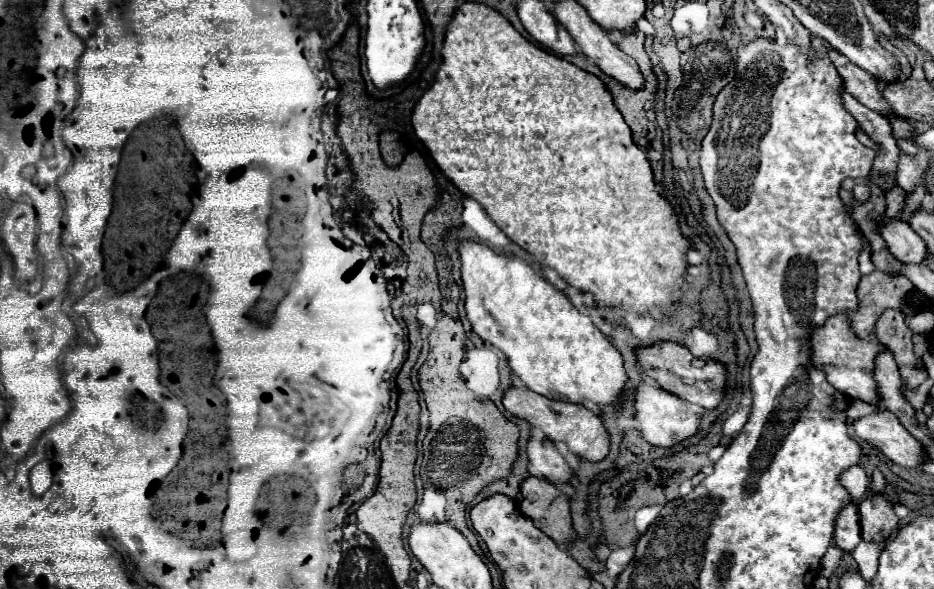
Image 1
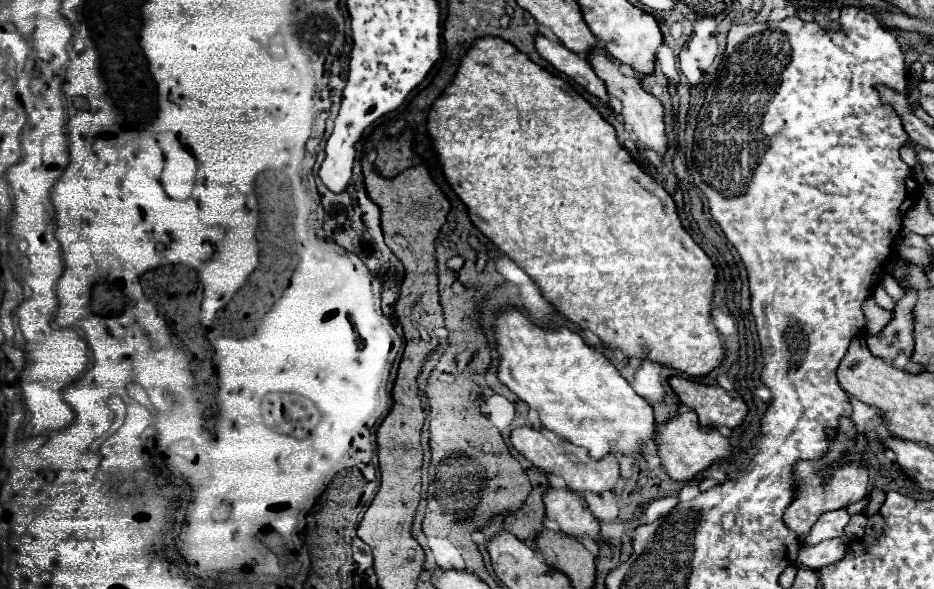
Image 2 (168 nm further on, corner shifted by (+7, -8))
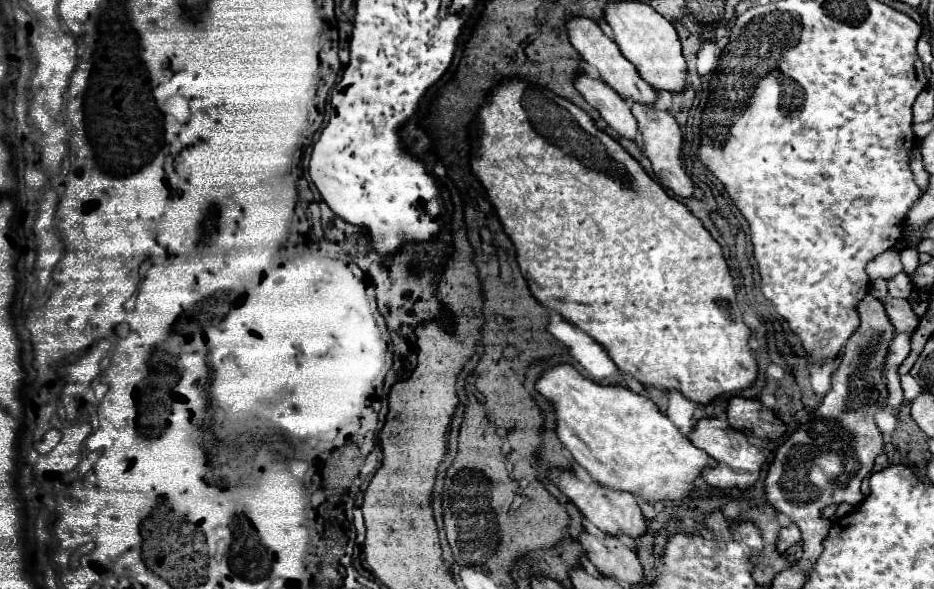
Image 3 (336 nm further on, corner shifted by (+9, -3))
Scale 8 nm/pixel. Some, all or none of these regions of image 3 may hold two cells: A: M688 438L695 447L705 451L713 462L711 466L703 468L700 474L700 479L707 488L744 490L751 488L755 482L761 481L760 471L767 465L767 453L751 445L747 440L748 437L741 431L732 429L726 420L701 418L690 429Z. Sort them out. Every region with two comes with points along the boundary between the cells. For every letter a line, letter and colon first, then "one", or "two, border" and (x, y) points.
A: one

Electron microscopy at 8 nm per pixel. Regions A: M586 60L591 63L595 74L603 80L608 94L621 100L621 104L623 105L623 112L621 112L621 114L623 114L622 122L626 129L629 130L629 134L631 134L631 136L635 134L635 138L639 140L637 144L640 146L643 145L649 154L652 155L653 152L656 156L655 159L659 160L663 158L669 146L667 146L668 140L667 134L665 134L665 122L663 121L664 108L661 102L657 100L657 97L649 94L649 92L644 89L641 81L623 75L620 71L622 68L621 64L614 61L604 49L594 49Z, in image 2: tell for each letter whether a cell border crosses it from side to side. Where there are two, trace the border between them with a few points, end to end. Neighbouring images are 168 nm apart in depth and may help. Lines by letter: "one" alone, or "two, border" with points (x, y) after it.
A: one

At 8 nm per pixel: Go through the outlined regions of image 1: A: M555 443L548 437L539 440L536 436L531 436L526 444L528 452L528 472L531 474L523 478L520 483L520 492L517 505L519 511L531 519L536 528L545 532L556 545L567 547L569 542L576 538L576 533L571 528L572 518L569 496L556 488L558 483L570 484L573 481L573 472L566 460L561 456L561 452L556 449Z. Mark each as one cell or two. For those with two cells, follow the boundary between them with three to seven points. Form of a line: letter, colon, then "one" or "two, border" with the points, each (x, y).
A: two, border (531, 475), (543, 477), (556, 485)

